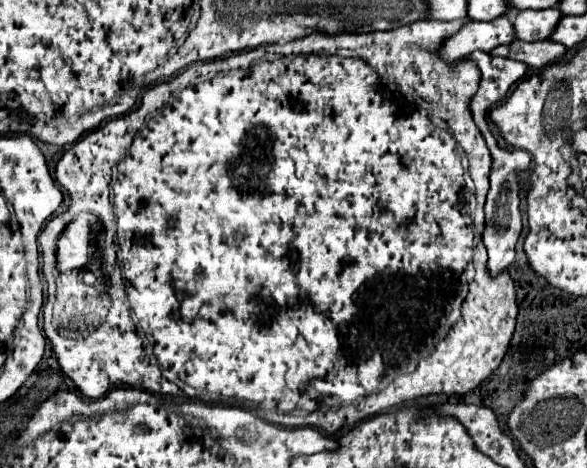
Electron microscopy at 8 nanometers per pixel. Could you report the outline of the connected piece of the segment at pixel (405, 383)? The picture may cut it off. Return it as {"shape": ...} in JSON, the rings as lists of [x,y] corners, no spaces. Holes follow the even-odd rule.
{"shape":[[[466,18],[466,20],[452,20],[452,22],[438,22],[438,20],[422,20],[422,22],[414,22],[414,24],[408,24],[408,26],[402,26],[402,28],[396,28],[396,30],[388,30],[388,32],[368,32],[368,34],[346,34],[346,32],[342,32],[342,34],[336,34],[336,36],[330,36],[330,34],[322,34],[322,32],[318,32],[318,30],[306,30],[306,32],[308,32],[308,36],[304,36],[304,38],[298,38],[298,40],[294,40],[294,42],[288,42],[288,44],[284,44],[284,46],[278,46],[278,44],[270,44],[270,46],[258,46],[258,48],[254,48],[254,50],[246,50],[246,52],[238,52],[238,54],[230,54],[230,56],[226,56],[226,58],[216,58],[216,60],[210,60],[210,62],[202,62],[202,64],[198,64],[198,62],[196,62],[196,64],[192,64],[192,66],[188,66],[188,68],[186,68],[186,70],[184,70],[184,72],[180,72],[180,74],[178,74],[178,76],[174,76],[174,78],[170,78],[170,80],[166,80],[166,82],[160,82],[160,84],[156,84],[156,86],[154,86],[154,88],[150,88],[150,90],[148,90],[148,92],[170,92],[170,94],[144,94],[144,96],[142,96],[142,102],[140,102],[140,106],[138,106],[138,108],[136,108],[136,110],[132,110],[132,112],[128,112],[128,114],[124,114],[124,116],[122,116],[122,122],[120,122],[120,118],[114,118],[114,120],[108,120],[108,122],[104,122],[104,124],[102,124],[102,126],[98,126],[98,130],[92,130],[92,132],[90,132],[90,134],[86,134],[86,136],[82,136],[82,138],[80,138],[80,140],[78,140],[78,142],[76,142],[76,144],[74,144],[74,146],[72,146],[72,148],[70,148],[70,150],[68,150],[68,152],[66,152],[66,154],[64,154],[64,156],[62,156],[62,158],[60,158],[60,160],[58,160],[58,164],[56,164],[56,180],[58,180],[58,182],[60,182],[60,186],[62,186],[62,188],[64,188],[64,190],[66,190],[66,192],[68,192],[68,210],[66,210],[66,212],[64,212],[64,214],[60,214],[60,216],[56,216],[56,218],[52,218],[52,220],[50,220],[50,222],[48,222],[48,226],[46,226],[46,228],[44,228],[44,230],[42,230],[42,234],[40,234],[40,246],[42,246],[42,274],[44,274],[44,278],[46,278],[46,282],[48,282],[48,302],[46,302],[46,304],[44,304],[44,308],[42,308],[42,316],[44,316],[44,332],[46,332],[46,336],[48,336],[48,340],[50,340],[50,342],[52,342],[52,348],[54,348],[54,354],[56,354],[56,360],[58,360],[58,364],[60,364],[60,368],[62,368],[62,372],[64,372],[64,374],[66,374],[66,376],[68,376],[68,378],[70,378],[70,380],[72,380],[72,382],[74,382],[74,384],[76,384],[76,386],[78,386],[78,390],[80,390],[80,392],[82,392],[82,396],[86,396],[86,398],[100,398],[100,396],[104,396],[104,394],[106,394],[106,392],[108,392],[108,390],[110,390],[110,388],[114,388],[114,386],[132,386],[132,388],[144,388],[144,390],[150,390],[150,392],[158,392],[158,394],[172,394],[172,396],[180,396],[180,386],[178,386],[178,384],[176,384],[176,386],[174,386],[174,382],[170,382],[170,380],[168,380],[168,378],[166,378],[166,376],[164,376],[164,374],[162,374],[162,376],[158,376],[158,370],[160,370],[160,372],[172,372],[172,374],[176,374],[176,376],[178,376],[178,378],[180,378],[180,380],[182,380],[182,382],[186,382],[186,384],[188,384],[188,386],[190,386],[190,388],[194,388],[194,390],[196,390],[196,392],[198,392],[198,394],[200,394],[200,396],[204,396],[204,398],[206,398],[206,400],[208,400],[208,402],[210,402],[210,404],[216,404],[216,406],[238,406],[238,408],[240,408],[240,406],[246,406],[246,404],[248,404],[248,406],[256,406],[256,408],[244,408],[244,410],[248,410],[248,412],[252,412],[252,414],[256,414],[256,416],[260,416],[260,418],[264,418],[264,420],[268,420],[268,422],[274,422],[274,424],[282,424],[282,426],[288,426],[288,428],[296,428],[296,426],[314,426],[314,428],[320,428],[320,430],[324,430],[324,432],[326,432],[326,434],[338,434],[338,432],[340,432],[340,430],[342,430],[342,428],[344,428],[344,426],[352,426],[352,424],[358,424],[358,422],[362,422],[362,420],[366,420],[366,418],[372,418],[372,416],[376,416],[376,414],[380,414],[380,412],[384,412],[384,410],[390,410],[390,408],[394,408],[394,406],[398,406],[398,402],[408,402],[408,400],[414,400],[414,398],[420,398],[420,396],[428,396],[428,394],[438,394],[438,392],[446,392],[446,394],[466,394],[466,392],[470,392],[470,390],[474,390],[474,388],[476,388],[476,386],[478,386],[478,384],[480,384],[480,382],[484,382],[484,380],[486,380],[486,378],[488,378],[488,376],[490,376],[490,374],[492,374],[492,372],[494,372],[494,370],[496,370],[496,368],[498,368],[498,366],[500,366],[500,362],[502,362],[502,358],[504,358],[504,354],[506,354],[506,352],[508,352],[508,348],[510,348],[510,340],[512,340],[512,334],[514,334],[514,326],[516,326],[516,316],[518,316],[518,302],[516,302],[516,286],[514,286],[514,280],[512,280],[512,276],[510,276],[510,272],[508,272],[508,270],[504,270],[504,272],[502,272],[502,274],[498,274],[498,278],[490,278],[490,274],[486,274],[486,262],[488,262],[488,256],[486,256],[486,248],[484,248],[484,244],[482,244],[482,230],[484,230],[484,202],[486,202],[486,194],[488,194],[488,190],[490,190],[490,166],[492,166],[492,158],[490,158],[490,152],[488,152],[488,146],[486,146],[486,142],[484,142],[484,138],[482,138],[482,132],[480,132],[480,130],[478,130],[478,126],[476,126],[476,124],[474,124],[474,118],[472,118],[472,114],[470,114],[470,98],[472,98],[472,96],[474,96],[474,94],[476,94],[476,92],[478,92],[478,86],[480,86],[480,70],[478,70],[478,66],[474,66],[474,62],[470,62],[470,60],[456,60],[456,62],[444,62],[444,60],[442,60],[442,56],[440,56],[440,50],[442,50],[442,48],[440,48],[440,46],[442,46],[442,42],[446,42],[446,38],[450,38],[450,34],[456,34],[456,32],[458,32],[458,30],[460,30],[460,28],[462,28],[462,26],[464,26],[464,24],[466,24],[466,22],[472,22],[472,20],[470,20],[470,18]],[[308,40],[310,40],[310,48],[312,48],[312,50],[314,50],[314,52],[300,52],[300,48],[306,48],[306,42],[308,42]],[[330,52],[354,52],[354,54],[356,54],[356,56],[340,56],[340,54],[330,54]],[[424,100],[428,100],[428,102],[430,102],[430,110],[432,110],[432,112],[436,112],[436,114],[438,114],[438,116],[440,116],[440,118],[444,118],[444,120],[446,120],[446,122],[448,122],[448,124],[450,124],[450,132],[452,132],[452,134],[456,134],[456,140],[454,140],[454,136],[452,136],[452,134],[450,134],[450,132],[448,132],[448,130],[442,130],[442,128],[438,128],[438,126],[436,126],[436,124],[434,124],[434,122],[432,122],[432,120],[430,120],[430,116],[428,116],[428,110],[426,110],[426,102],[424,102]],[[456,142],[458,142],[458,144],[460,144],[460,146],[462,146],[462,150],[464,150],[464,152],[466,152],[466,156],[468,156],[468,160],[470,160],[470,166],[468,166],[468,172],[470,172],[470,176],[472,176],[472,180],[474,180],[474,186],[476,186],[476,200],[478,200],[478,208],[476,208],[476,212],[474,212],[474,220],[472,220],[472,216],[470,216],[470,214],[468,214],[468,210],[466,210],[466,208],[464,208],[464,196],[462,196],[462,190],[464,190],[464,168],[462,168],[462,160],[460,160],[460,148],[458,148],[458,144],[456,144]],[[112,166],[114,166],[114,168],[116,168],[116,172],[118,172],[118,174],[116,174],[116,180],[114,180],[114,184],[112,184],[112,190],[114,190],[114,202],[112,202],[112,204],[111,204],[111,202],[110,202],[110,191],[111,191],[111,189],[110,189],[110,174],[112,174]],[[82,210],[90,210],[90,211],[92,211],[92,212],[94,212],[94,213],[96,213],[96,214],[97,214],[97,216],[98,216],[98,217],[99,217],[99,219],[100,219],[100,220],[101,220],[101,222],[102,222],[102,225],[103,225],[103,230],[102,230],[102,231],[103,231],[103,233],[104,233],[104,234],[103,234],[103,238],[104,238],[104,241],[105,241],[105,244],[106,244],[106,245],[110,245],[110,246],[111,246],[111,245],[113,245],[113,241],[114,241],[114,236],[115,236],[115,234],[116,234],[116,244],[118,244],[118,256],[120,256],[120,266],[122,266],[122,274],[121,274],[121,270],[120,270],[120,269],[119,269],[119,268],[117,268],[117,269],[115,269],[115,270],[114,270],[114,271],[113,271],[113,272],[112,272],[112,273],[111,273],[111,274],[110,274],[110,275],[109,275],[109,280],[114,280],[114,282],[116,282],[116,280],[118,280],[118,282],[120,282],[120,284],[122,284],[122,288],[124,288],[124,292],[126,292],[126,300],[128,300],[128,306],[124,306],[124,304],[118,304],[118,306],[102,306],[102,308],[100,308],[100,306],[96,306],[96,308],[86,308],[86,306],[84,306],[84,308],[80,308],[80,306],[70,306],[70,304],[68,304],[68,306],[66,306],[66,304],[62,304],[62,302],[68,302],[68,300],[62,300],[62,298],[60,298],[60,296],[56,296],[56,284],[54,284],[54,282],[56,282],[56,278],[58,278],[58,270],[56,270],[56,238],[58,238],[58,236],[60,236],[60,232],[62,232],[62,230],[64,230],[64,226],[66,226],[66,224],[68,224],[68,222],[70,222],[70,220],[72,220],[72,218],[76,218],[76,216],[78,216],[78,214],[80,214],[80,212],[82,212]],[[472,248],[474,248],[474,268],[476,268],[476,276],[474,276],[474,282],[470,282],[470,290],[468,290],[468,296],[466,296],[466,302],[462,302],[462,300],[464,300],[464,298],[462,298],[462,288],[460,288],[460,284],[462,284],[462,276],[464,276],[464,272],[466,272],[466,268],[468,268],[468,264],[470,264],[470,262],[472,262]],[[460,306],[464,306],[464,312],[462,312],[462,316],[460,316],[460,312],[456,312],[456,308],[460,308]],[[130,314],[134,314],[134,322],[136,322],[136,326],[134,326],[134,322],[132,322],[132,320],[130,320],[130,318],[128,318],[128,316],[130,316]],[[138,328],[140,328],[140,332],[144,332],[144,336],[146,336],[146,340],[148,340],[148,344],[150,344],[150,350],[152,350],[152,356],[150,356],[150,354],[146,354],[146,342],[142,342],[142,338],[138,338]]]}

